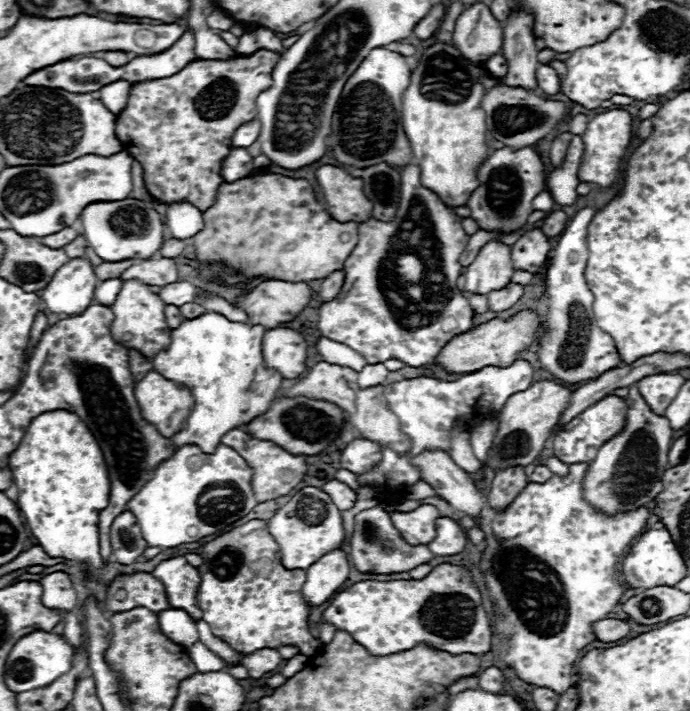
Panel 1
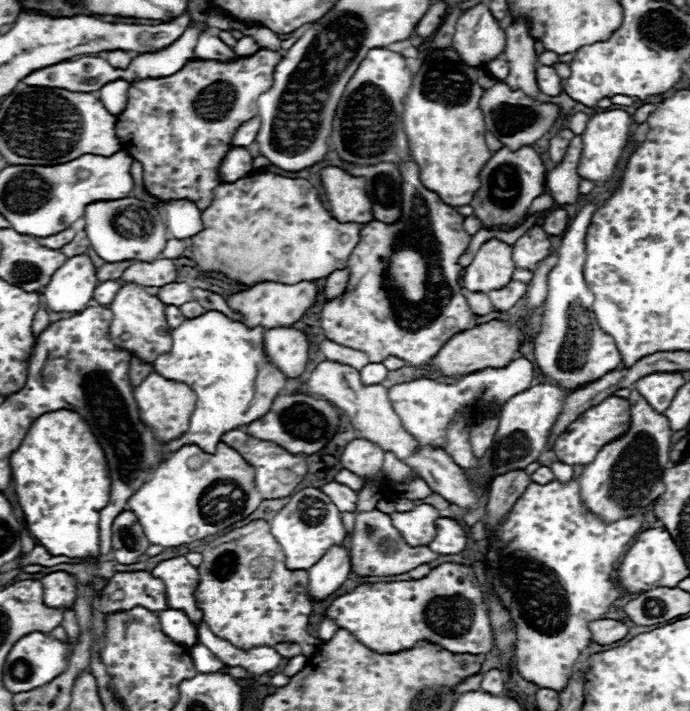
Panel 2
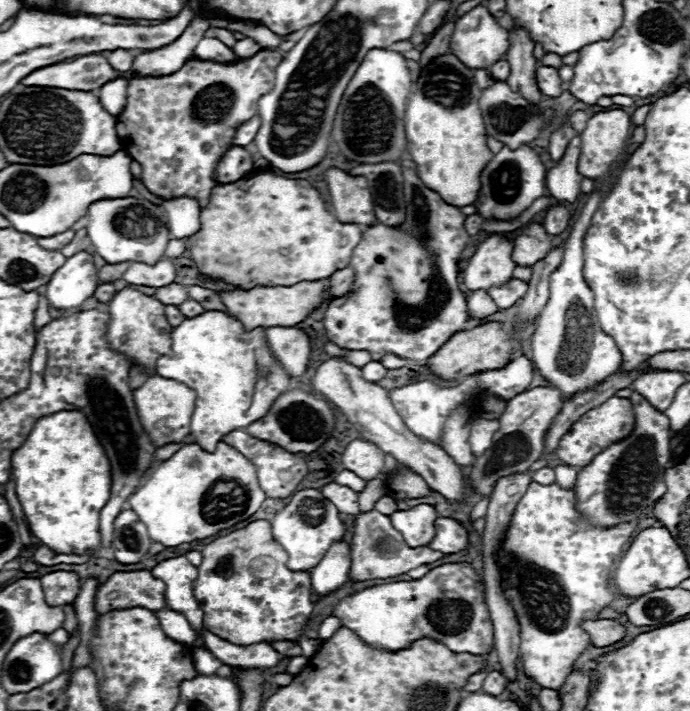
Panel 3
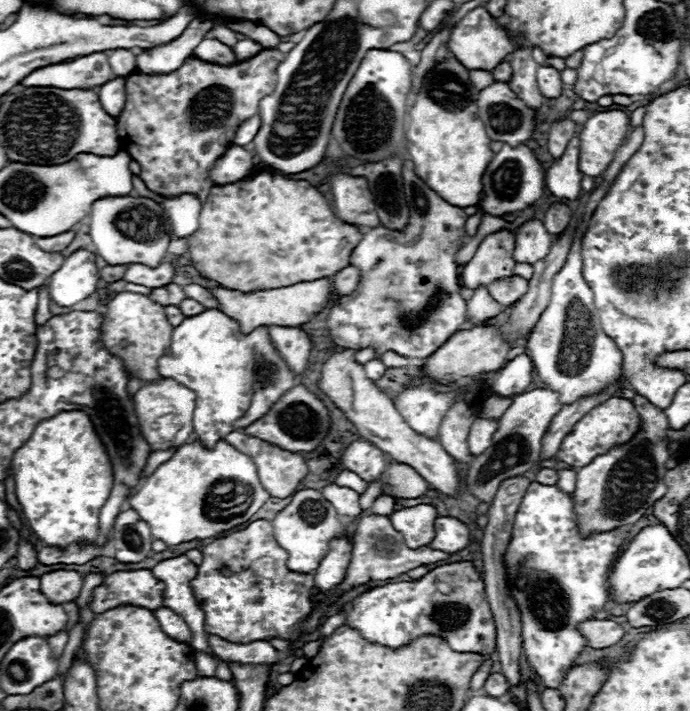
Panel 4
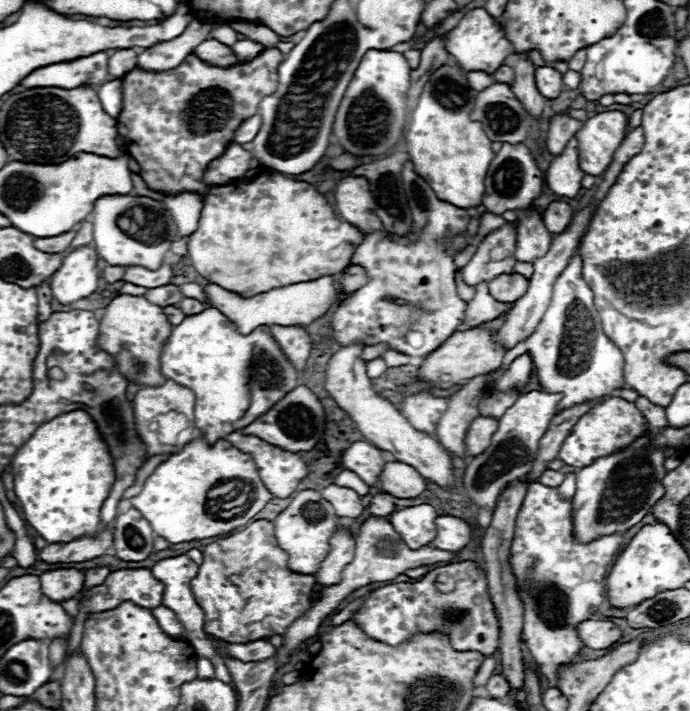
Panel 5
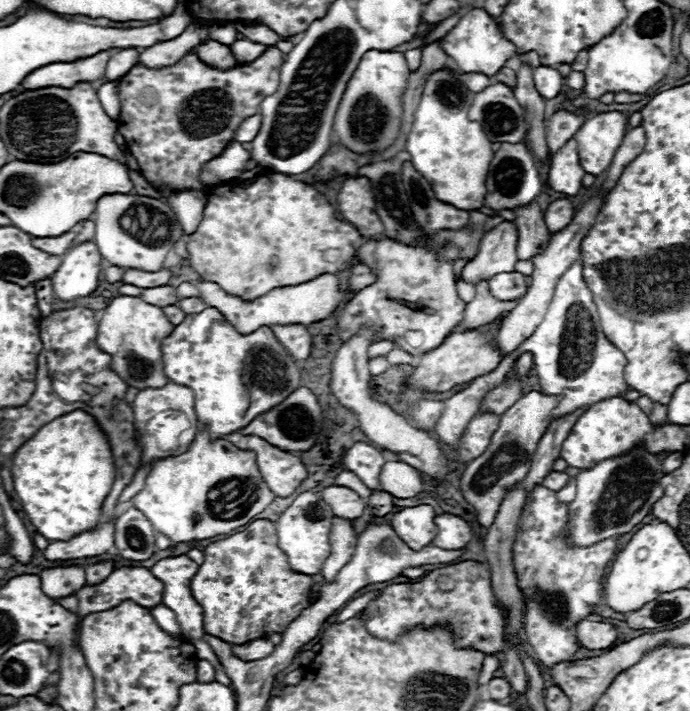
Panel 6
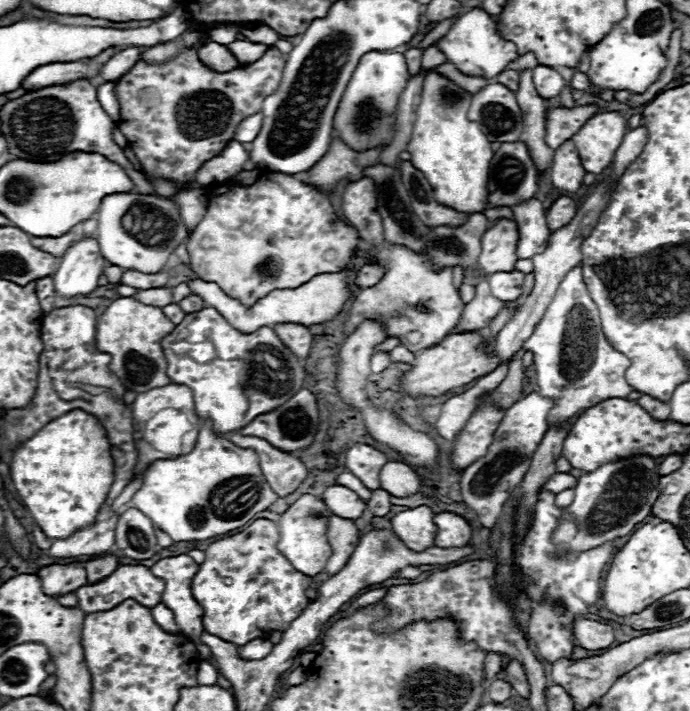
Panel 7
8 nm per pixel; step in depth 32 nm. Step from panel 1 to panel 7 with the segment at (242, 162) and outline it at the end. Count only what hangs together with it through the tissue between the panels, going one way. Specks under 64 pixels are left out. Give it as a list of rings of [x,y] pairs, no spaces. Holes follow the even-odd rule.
[[[232,140],[224,148],[224,154],[220,154],[220,158],[212,158],[212,162],[206,162],[200,168],[200,174],[196,174],[196,180],[202,186],[222,184],[222,182],[234,178],[236,174],[240,174],[244,170],[244,164],[248,158],[250,158],[250,154],[240,146],[240,142]]]

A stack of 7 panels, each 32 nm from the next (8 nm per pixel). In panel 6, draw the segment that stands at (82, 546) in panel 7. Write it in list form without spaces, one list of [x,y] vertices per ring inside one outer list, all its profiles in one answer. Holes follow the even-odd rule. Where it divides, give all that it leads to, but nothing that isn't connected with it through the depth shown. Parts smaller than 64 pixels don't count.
[[[114,520],[100,524],[92,532],[78,534],[68,542],[52,542],[42,556],[46,560],[82,560],[108,552],[114,546]]]

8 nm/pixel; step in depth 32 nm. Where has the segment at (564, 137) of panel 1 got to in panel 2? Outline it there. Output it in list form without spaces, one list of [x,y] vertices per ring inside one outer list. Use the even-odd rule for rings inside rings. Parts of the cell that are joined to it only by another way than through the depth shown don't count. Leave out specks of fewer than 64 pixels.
[[[562,130],[562,132],[558,132],[552,140],[550,140],[550,150],[548,150],[548,154],[550,154],[550,160],[554,162],[554,164],[560,164],[562,162],[562,158],[564,158],[564,154],[566,154],[566,148],[568,148],[568,142],[574,138],[574,134],[570,132],[570,130]]]

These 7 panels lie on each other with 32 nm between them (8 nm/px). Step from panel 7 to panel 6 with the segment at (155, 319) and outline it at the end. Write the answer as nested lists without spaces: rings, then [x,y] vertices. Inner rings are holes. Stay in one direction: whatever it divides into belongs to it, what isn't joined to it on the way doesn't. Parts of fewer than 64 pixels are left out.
[[[118,296],[114,298],[98,324],[98,336],[96,344],[102,352],[108,352],[112,356],[112,370],[120,374],[120,378],[126,380],[128,386],[136,386],[138,390],[144,388],[160,388],[168,382],[164,376],[164,364],[162,364],[162,340],[170,336],[174,326],[164,316],[160,306],[148,304],[138,296]]]

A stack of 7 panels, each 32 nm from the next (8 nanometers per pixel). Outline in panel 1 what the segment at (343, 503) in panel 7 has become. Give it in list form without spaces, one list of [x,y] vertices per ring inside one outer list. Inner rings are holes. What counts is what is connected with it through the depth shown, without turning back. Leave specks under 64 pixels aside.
[[[340,480],[326,482],[322,486],[322,490],[332,498],[332,502],[338,506],[338,510],[348,510],[356,502],[356,492],[350,486],[346,486],[344,482],[340,482]]]

